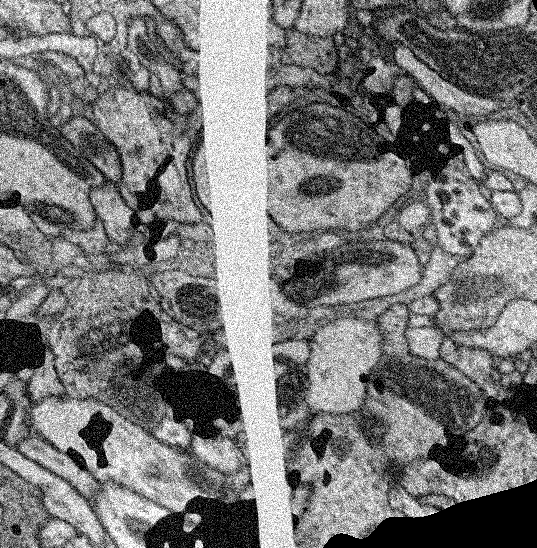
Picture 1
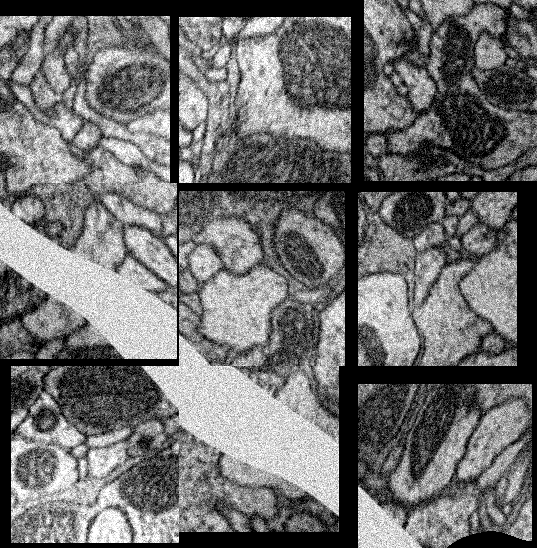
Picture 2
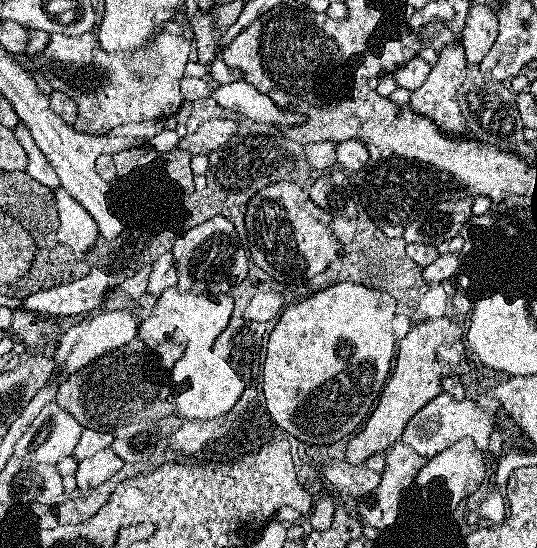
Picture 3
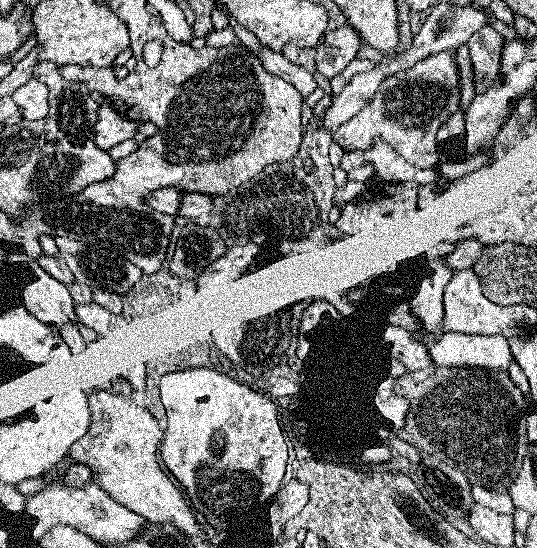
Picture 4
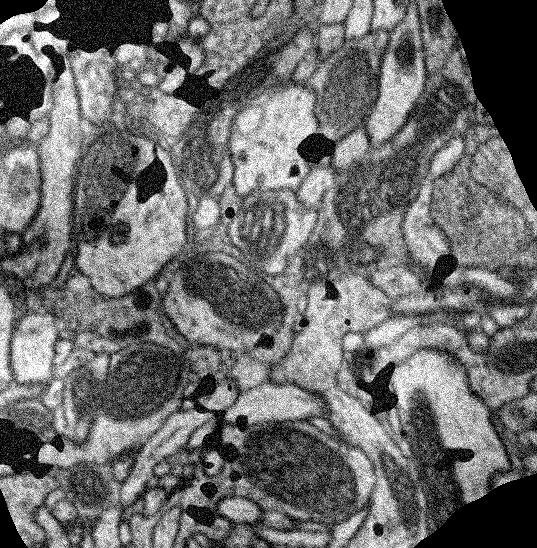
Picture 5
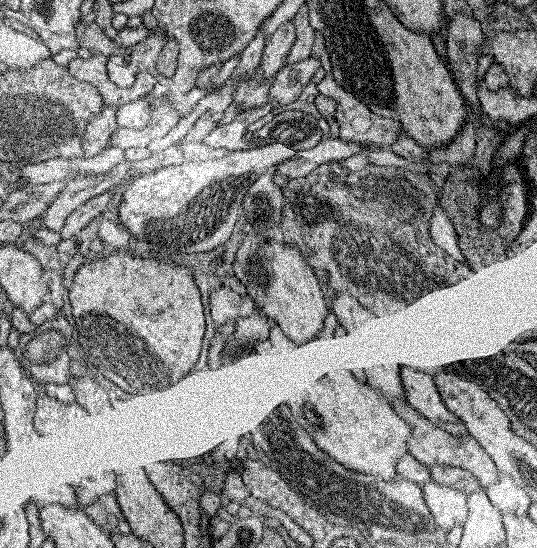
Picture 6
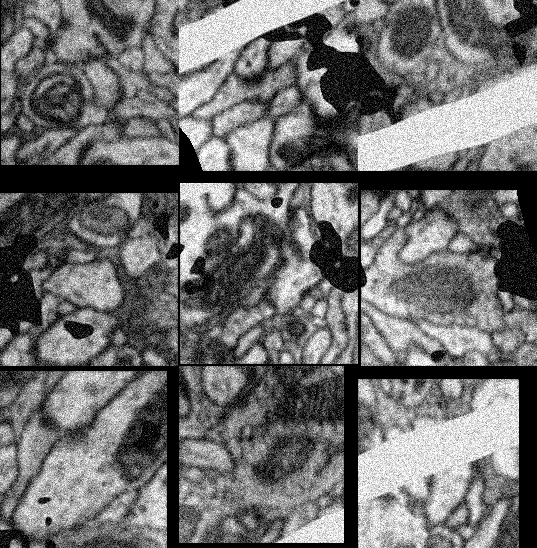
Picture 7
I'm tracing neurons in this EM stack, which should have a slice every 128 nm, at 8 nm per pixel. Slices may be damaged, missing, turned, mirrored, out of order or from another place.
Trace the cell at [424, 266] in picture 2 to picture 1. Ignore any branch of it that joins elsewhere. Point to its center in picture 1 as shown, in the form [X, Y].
[496, 180]

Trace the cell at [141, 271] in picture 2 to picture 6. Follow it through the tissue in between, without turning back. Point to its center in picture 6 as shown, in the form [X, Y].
[489, 427]

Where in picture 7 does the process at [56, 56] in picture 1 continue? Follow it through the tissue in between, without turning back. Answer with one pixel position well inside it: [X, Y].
[253, 336]

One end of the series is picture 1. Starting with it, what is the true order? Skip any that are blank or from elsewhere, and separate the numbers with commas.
1, 7, 6, 5, 3, 4, 2

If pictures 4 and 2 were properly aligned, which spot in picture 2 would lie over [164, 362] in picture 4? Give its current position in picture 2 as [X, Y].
[396, 257]

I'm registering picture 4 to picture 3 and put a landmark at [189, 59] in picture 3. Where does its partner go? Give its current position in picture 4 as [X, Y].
[329, 90]

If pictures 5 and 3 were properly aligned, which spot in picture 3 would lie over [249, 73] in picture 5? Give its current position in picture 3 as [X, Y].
[198, 469]

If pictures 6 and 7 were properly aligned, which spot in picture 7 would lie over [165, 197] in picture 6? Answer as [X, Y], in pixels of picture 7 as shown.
[508, 2]

